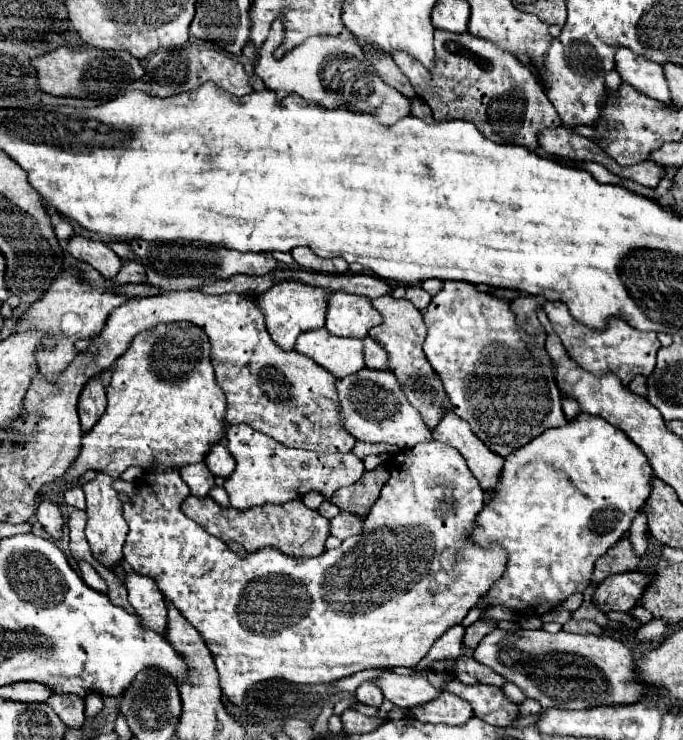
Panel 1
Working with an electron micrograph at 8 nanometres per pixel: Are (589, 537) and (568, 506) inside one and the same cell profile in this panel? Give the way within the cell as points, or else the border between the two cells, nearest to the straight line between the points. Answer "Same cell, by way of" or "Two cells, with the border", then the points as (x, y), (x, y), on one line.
Same cell, by way of (577, 543)

